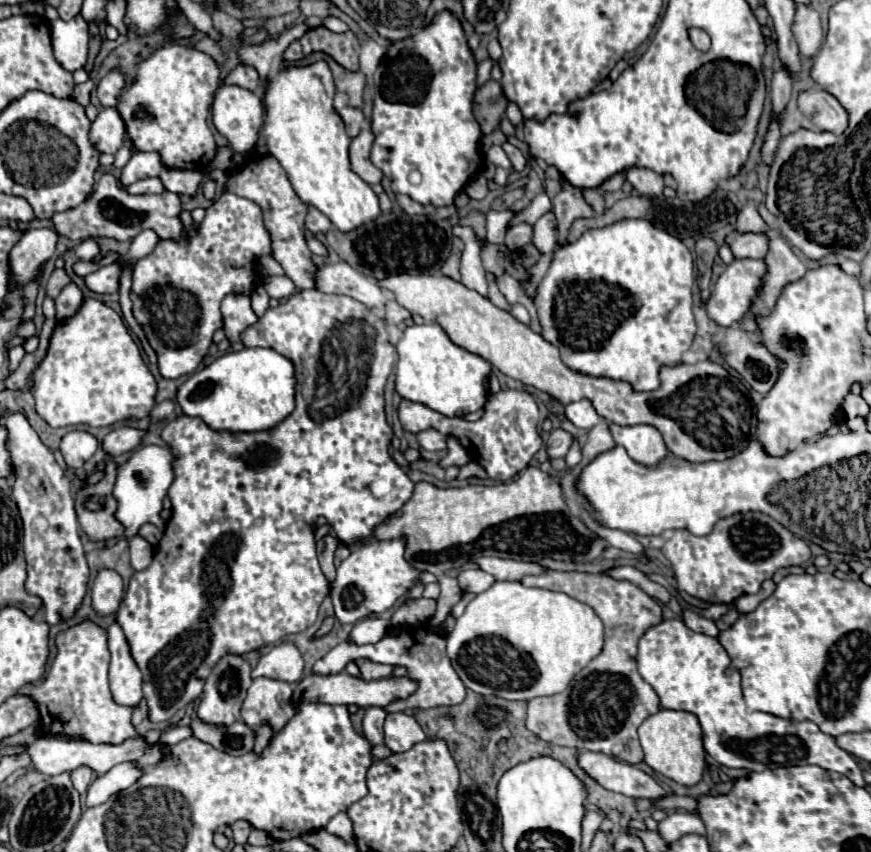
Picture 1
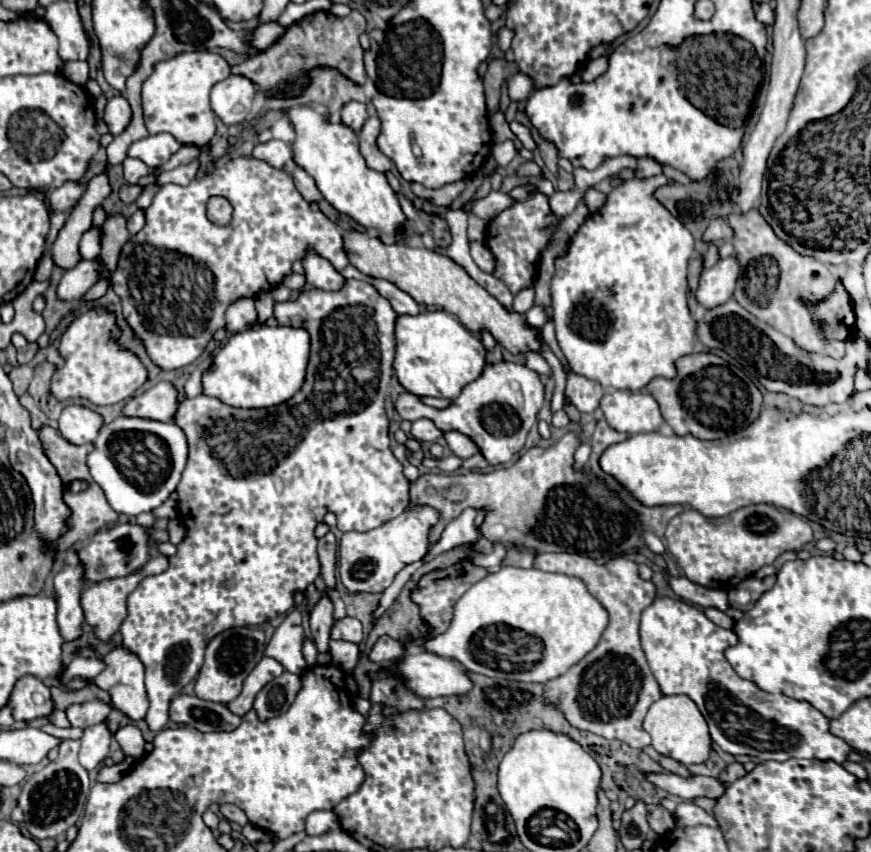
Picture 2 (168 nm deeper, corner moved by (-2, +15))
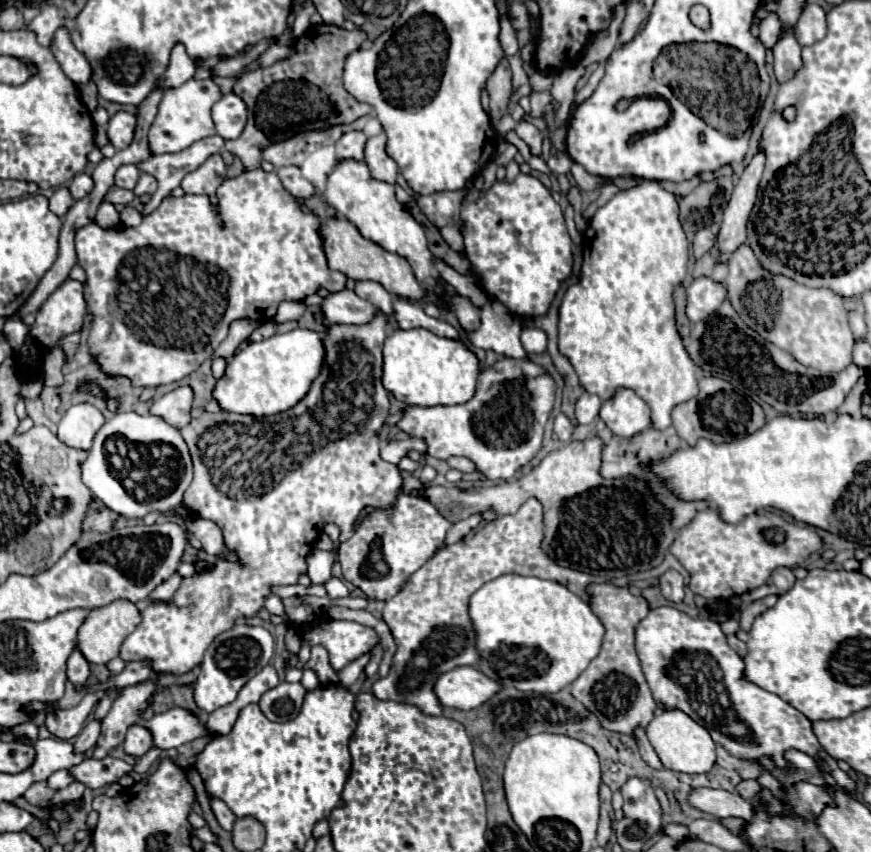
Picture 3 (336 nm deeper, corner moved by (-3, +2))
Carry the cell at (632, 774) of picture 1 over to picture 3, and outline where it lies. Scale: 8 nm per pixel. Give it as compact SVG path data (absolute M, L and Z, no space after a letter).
M698 788L690 792L688 802L702 810L708 812L716 818L728 818L728 816L736 816L736 818L744 818L750 820L754 814L754 806L750 800L744 800L740 794L732 794L726 790L710 790L710 788Z

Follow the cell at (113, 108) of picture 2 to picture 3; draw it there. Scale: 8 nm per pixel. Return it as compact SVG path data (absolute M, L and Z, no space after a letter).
M116 112L108 122L108 140L116 150L126 148L134 138L136 116L128 112Z

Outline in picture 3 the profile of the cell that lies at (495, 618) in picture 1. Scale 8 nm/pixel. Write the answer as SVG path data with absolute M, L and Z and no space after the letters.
M504 574L486 582L470 598L470 616L478 634L478 668L502 686L540 694L570 686L598 656L604 638L602 622L582 598L536 576Z

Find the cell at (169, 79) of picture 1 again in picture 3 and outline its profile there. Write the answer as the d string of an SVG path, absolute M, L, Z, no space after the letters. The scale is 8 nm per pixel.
M212 78L206 80L188 80L178 88L170 88L164 92L164 98L158 106L158 114L148 130L148 142L152 154L166 154L166 152L180 152L194 142L214 136L214 122L210 118L212 104L220 98L220 88L214 84Z

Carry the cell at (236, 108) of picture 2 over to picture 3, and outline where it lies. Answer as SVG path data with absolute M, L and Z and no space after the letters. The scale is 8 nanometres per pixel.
M234 92L224 94L214 106L212 106L212 120L216 126L216 132L224 140L234 140L242 134L246 126L246 104L240 96Z

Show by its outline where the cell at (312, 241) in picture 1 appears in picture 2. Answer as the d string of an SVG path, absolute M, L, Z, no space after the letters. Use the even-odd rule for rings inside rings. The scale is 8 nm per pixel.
M237 157L203 179L193 179L187 187L163 185L159 189L147 209L145 227L131 237L121 251L121 261L113 273L113 289L121 297L127 323L143 339L153 363L161 369L179 369L193 363L203 353L213 333L219 327L225 327L225 309L233 301L249 295L247 289L251 289L251 297L255 297L259 291L269 291L279 285L281 277L291 273L293 261L303 259L307 247L329 259L337 271L349 265L347 253L343 253L341 227L299 195L289 173L253 157ZM211 197L225 197L231 203L231 223L221 227L207 219L207 201ZM163 253L181 257L171 265L161 261L159 255Z

